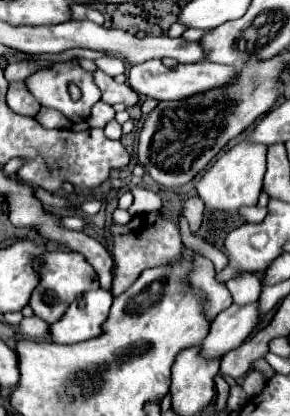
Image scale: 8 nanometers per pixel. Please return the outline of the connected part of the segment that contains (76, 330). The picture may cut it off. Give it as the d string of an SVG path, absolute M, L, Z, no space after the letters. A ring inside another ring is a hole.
M87 291L81 301L73 301L69 311L51 325L51 339L55 343L81 343L103 333L103 323L111 309L111 291Z

